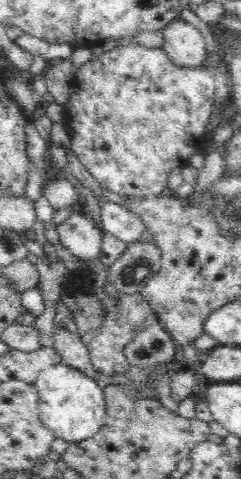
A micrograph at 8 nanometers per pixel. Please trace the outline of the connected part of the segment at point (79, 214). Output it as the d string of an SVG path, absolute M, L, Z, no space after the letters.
M76 209L54 229L60 237L60 245L82 263L99 257L103 234L85 212Z

